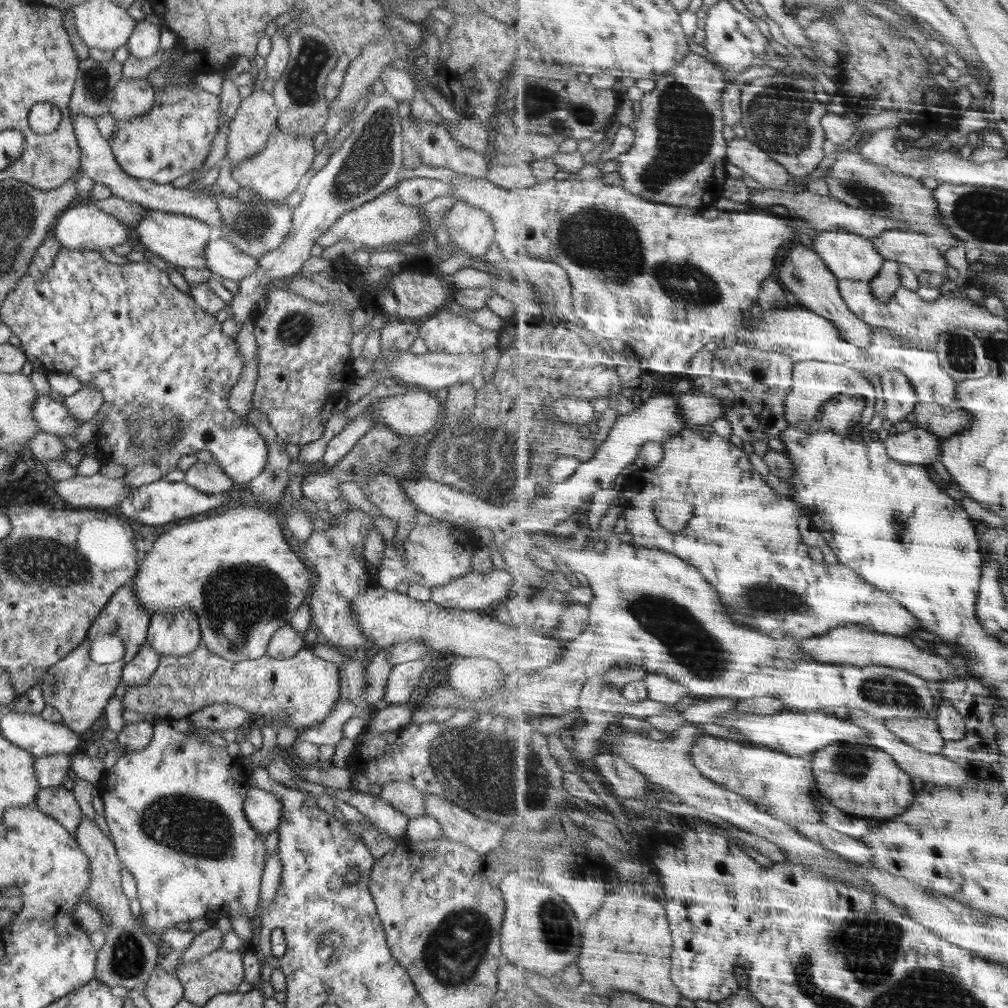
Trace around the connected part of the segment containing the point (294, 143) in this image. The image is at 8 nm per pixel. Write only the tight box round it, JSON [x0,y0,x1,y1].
[231,128,315,204]

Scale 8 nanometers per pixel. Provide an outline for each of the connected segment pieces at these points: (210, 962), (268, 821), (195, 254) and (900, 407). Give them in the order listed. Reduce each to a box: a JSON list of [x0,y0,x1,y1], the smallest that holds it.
[[175,947,245,1007],[245,786,283,835],[132,210,215,270],[880,369,920,422]]

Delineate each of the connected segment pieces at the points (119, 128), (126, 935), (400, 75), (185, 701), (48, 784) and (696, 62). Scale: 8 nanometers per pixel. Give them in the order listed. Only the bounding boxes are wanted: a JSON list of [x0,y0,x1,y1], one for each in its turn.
[[108,86,222,184],[74,816,162,990],[379,65,416,105],[122,644,340,732],[34,754,71,789],[617,53,730,214]]

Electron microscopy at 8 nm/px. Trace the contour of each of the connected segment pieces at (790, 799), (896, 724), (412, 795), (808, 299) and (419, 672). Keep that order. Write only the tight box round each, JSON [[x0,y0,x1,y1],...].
[[692,734,825,825],[887,717,947,754],[380,781,427,819],[780,243,876,349],[384,656,438,704]]

